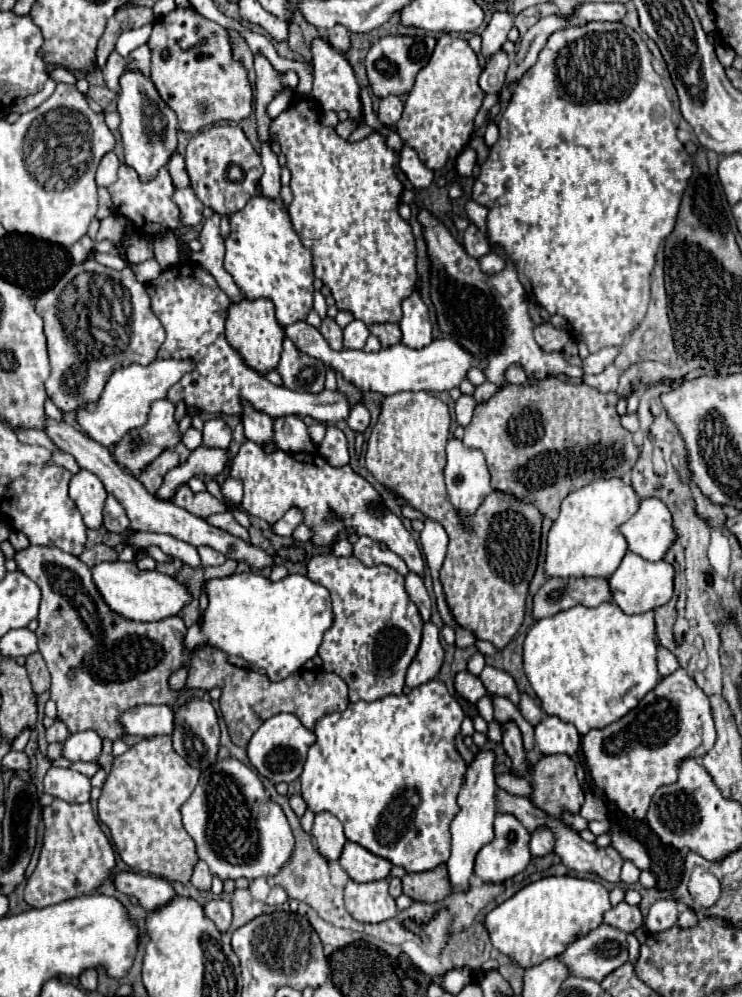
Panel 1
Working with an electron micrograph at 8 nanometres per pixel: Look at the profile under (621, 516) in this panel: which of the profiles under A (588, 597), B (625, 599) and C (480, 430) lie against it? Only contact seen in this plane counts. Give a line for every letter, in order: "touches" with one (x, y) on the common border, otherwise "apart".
A: touches (579, 577)
B: touches (618, 565)
C: touches (582, 487)

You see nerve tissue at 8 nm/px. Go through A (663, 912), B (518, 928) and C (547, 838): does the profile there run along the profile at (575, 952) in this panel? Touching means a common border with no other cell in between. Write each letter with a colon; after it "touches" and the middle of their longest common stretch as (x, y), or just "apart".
A: apart
B: touches (578, 937)
C: apart

